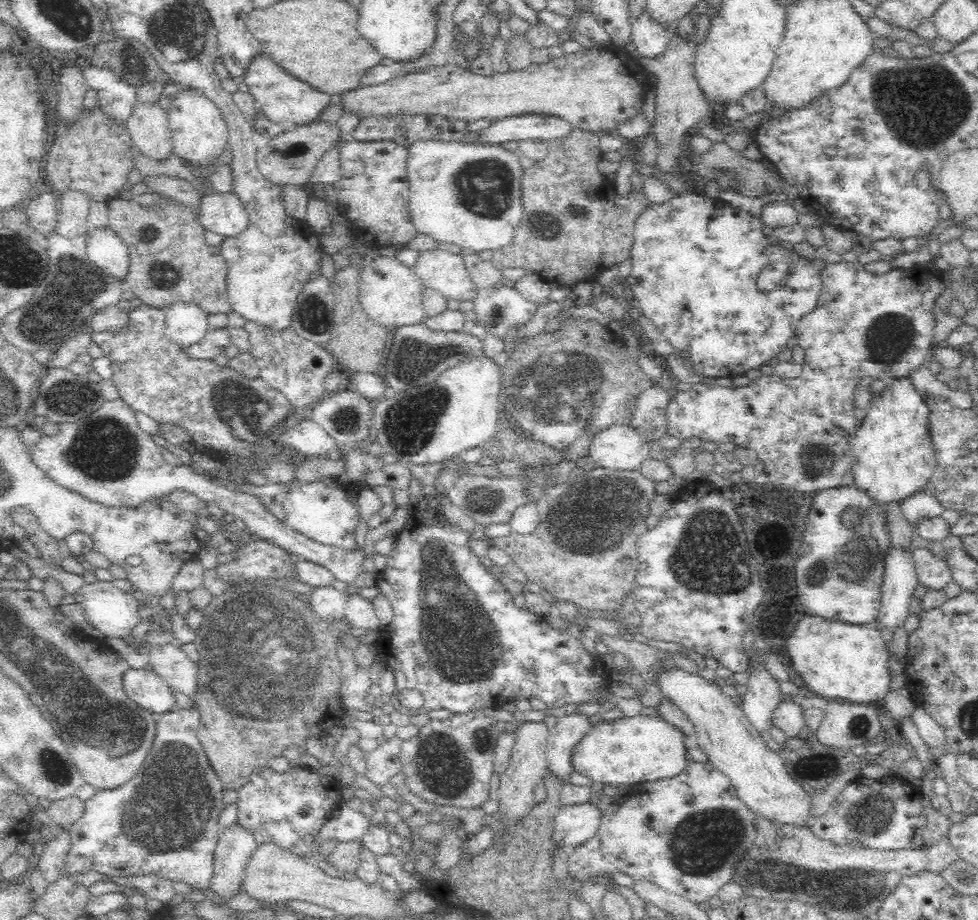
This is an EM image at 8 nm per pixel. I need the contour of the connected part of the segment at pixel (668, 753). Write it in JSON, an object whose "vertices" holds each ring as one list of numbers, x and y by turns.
{"vertices":[[636,715,617,718,606,724,596,722,574,750,572,763,576,773,594,784,628,787,667,780,680,775,691,762,688,758,688,733,660,716]]}

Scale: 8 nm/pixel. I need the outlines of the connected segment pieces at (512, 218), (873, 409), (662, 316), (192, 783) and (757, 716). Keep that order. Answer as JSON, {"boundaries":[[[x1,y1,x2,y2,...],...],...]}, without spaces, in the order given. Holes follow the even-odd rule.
{"boundaries":[[[422,139,408,149,408,185,410,223,421,234,432,236,436,242,454,244,468,252,494,252,510,246,520,227,523,209,520,202,519,157,504,148,472,149,460,142,432,142]],[[908,377,892,380,882,392,871,398,870,408,866,410,865,418,859,423,856,437,851,443,851,472,854,486,879,505,902,503,916,492,921,492,932,478,936,459,929,436,928,413,923,396,918,394]],[[685,187,684,192,678,194,672,193,672,196,663,201,649,201,644,206,644,212,636,218,634,228,631,233,631,245,629,248,630,274,626,278,628,290,634,297,637,305,642,309,645,318,650,318,660,330,660,334,664,336,664,340,672,350,671,354,682,356,679,358,689,368,689,371,698,376,706,377,725,377,732,379,737,375,744,375,747,370,758,370,765,365,776,354,784,352,786,344,795,337,796,325,804,316,814,312,818,306,820,296,822,295,823,282,821,281,821,270,816,270,810,263,811,259,804,258,796,252,790,253,784,248,773,246,768,237,762,233,762,224,758,217,750,212,745,212,740,208,733,208,722,198,708,198,697,187],[772,264,787,264,788,276,784,276,784,280,780,280,780,284,772,284,772,288,760,288,758,286,758,278,764,272,768,272,768,268,772,268]],[[197,708,175,710,168,715,155,714,156,740,144,768,124,788,97,791,83,806,83,815,70,826,71,847,64,857,63,878,75,879,84,872,98,872,108,878,154,873,172,881,196,885,199,891,209,883,215,842,221,831,218,823,224,808,222,785,212,771,197,737,200,713],[164,782,170,784,164,792]],[[762,666,750,673,744,694,742,713,746,720,761,734,768,735,774,723,774,710,780,707,782,692,772,676]]]}

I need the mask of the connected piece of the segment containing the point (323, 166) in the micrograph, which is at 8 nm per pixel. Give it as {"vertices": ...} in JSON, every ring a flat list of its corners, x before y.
{"vertices":[[338,146,322,156,322,159,314,166,314,172,304,184,300,185,300,191,310,199,317,199,316,188,320,184,332,185,340,180,340,163,338,163]]}

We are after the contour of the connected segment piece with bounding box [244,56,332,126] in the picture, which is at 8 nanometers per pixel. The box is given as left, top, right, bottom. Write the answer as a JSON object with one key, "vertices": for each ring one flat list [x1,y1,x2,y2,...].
{"vertices":[[258,56,250,64,244,82,247,84,248,92,254,96,261,114,267,116,272,124,304,126,318,123,322,112,332,102,332,96,314,88,306,81,298,80,264,56]]}

